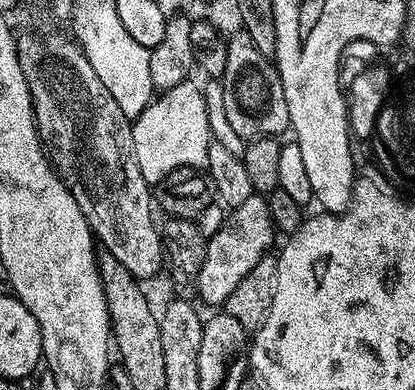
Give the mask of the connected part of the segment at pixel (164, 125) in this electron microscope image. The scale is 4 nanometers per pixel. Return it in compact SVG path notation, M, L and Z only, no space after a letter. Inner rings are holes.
M189 79L178 83L178 87L173 89L165 89L148 106L142 111L142 115L138 115L132 121L132 150L134 151L134 159L138 163L138 171L142 171L142 179L146 179L146 183L150 187L155 187L160 184L161 179L170 171L181 169L182 167L190 167L191 169L203 170L208 164L208 149L213 145L214 140L210 131L210 123L206 119L206 99L204 98L204 90L199 84L195 85L195 80Z

